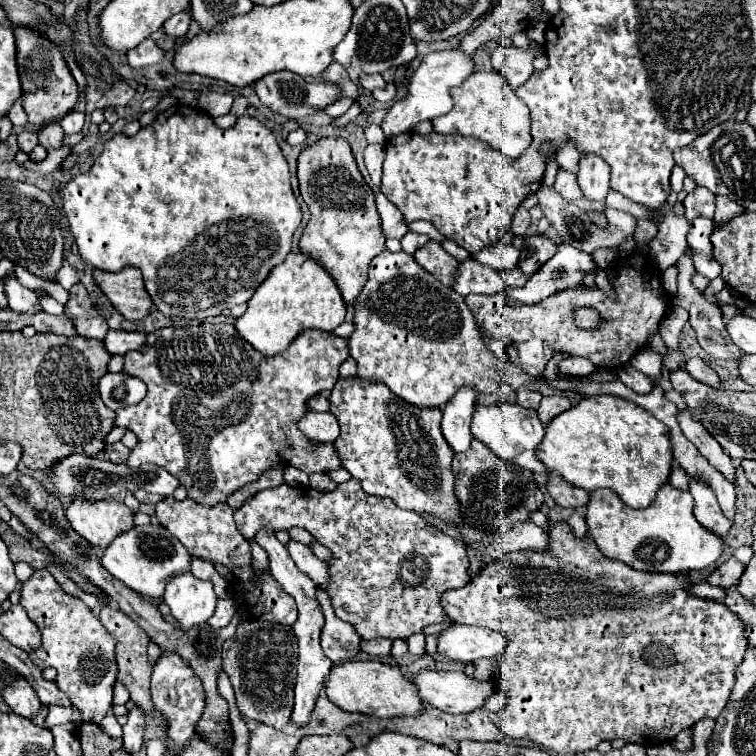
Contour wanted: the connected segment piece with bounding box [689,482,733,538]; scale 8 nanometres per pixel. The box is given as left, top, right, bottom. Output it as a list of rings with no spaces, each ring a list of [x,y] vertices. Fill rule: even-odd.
[[[691,482],[689,492],[695,498],[695,518],[699,520],[699,524],[719,538],[725,538],[733,522],[725,518],[717,498],[713,498],[713,490],[709,490],[709,486],[705,486],[703,482]]]

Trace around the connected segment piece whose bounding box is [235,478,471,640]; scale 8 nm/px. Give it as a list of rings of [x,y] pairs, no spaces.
[[[353,478],[339,484],[335,492],[319,492],[309,486],[297,488],[289,484],[263,490],[235,512],[235,524],[245,538],[253,538],[261,526],[269,526],[273,530],[289,530],[299,526],[309,530],[317,542],[325,544],[333,552],[333,558],[329,560],[331,582],[323,588],[333,600],[335,614],[353,624],[361,638],[407,638],[421,632],[429,624],[445,622],[447,614],[441,606],[441,594],[451,588],[463,588],[471,580],[467,572],[467,548],[461,540],[443,534],[427,524],[419,514],[395,506],[395,502],[389,498],[363,494],[361,484]]]

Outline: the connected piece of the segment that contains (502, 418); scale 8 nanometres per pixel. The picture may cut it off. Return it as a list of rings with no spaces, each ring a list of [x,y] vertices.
[[[505,404],[505,406],[475,406],[475,414],[473,414],[473,422],[471,422],[471,432],[477,440],[481,440],[483,444],[487,444],[497,456],[501,456],[503,460],[509,460],[521,468],[527,468],[535,474],[549,474],[549,468],[537,460],[535,450],[541,444],[543,436],[545,436],[545,428],[537,418],[535,410],[525,410],[517,404]]]

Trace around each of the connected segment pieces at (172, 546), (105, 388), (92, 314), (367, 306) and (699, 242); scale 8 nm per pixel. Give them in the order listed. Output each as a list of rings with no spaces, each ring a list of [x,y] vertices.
[[[147,524],[147,526],[135,526],[133,530],[119,534],[101,556],[101,566],[113,578],[121,580],[137,594],[149,596],[149,598],[161,598],[169,578],[183,574],[185,570],[191,568],[191,554],[163,526]]]
[[[107,372],[105,376],[101,376],[97,386],[99,386],[99,396],[103,404],[111,410],[117,410],[129,404],[139,404],[147,394],[147,386],[125,372],[119,372],[119,374]]]
[[[75,284],[69,292],[69,304],[65,306],[65,314],[73,320],[77,334],[83,338],[104,340],[109,327],[104,318],[93,308],[89,294],[83,284]]]
[[[403,250],[381,252],[371,260],[369,280],[355,300],[355,330],[347,338],[349,356],[357,362],[357,376],[367,382],[383,382],[395,396],[419,408],[443,408],[459,388],[473,388],[479,394],[493,394],[501,386],[497,356],[485,346],[465,298],[443,286]]]
[[[699,216],[699,218],[689,222],[687,242],[689,242],[689,248],[691,248],[695,270],[713,280],[721,274],[721,266],[713,258],[713,246],[711,246],[711,240],[709,240],[711,232],[713,232],[713,220]]]

